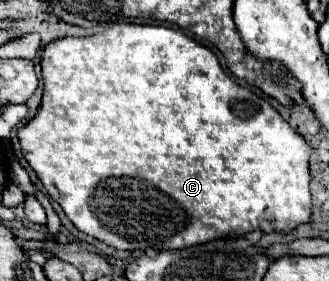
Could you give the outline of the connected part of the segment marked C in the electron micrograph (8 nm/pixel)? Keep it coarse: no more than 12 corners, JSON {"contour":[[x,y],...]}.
{"contour":[[180,29],[42,49],[24,159],[126,251],[290,233],[312,147]]}

